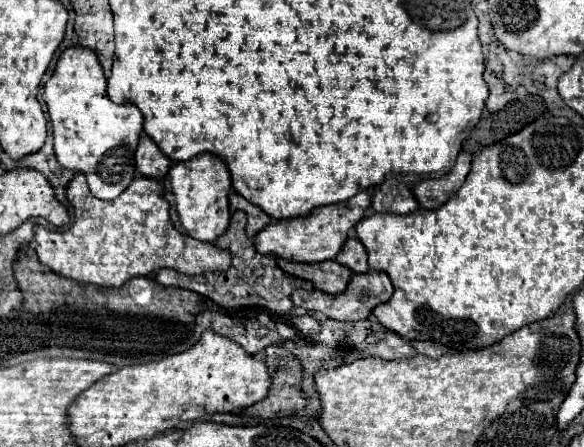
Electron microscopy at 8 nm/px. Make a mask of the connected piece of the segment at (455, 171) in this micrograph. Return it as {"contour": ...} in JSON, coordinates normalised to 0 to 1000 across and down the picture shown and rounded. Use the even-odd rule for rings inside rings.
{"contour":[[[788,340],[784,358],[777,367],[777,376],[753,394],[753,398],[733,398],[716,407],[705,430],[712,430],[712,443],[719,452],[723,465],[747,465],[757,452],[764,452],[774,434],[781,434],[781,425],[795,412],[795,398],[801,394],[805,380],[805,362],[808,362],[808,345],[805,340]]]}

